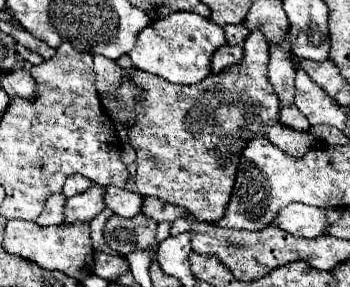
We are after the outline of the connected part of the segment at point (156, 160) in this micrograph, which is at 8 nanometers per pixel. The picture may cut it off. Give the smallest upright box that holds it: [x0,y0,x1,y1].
[128,32,318,222]

